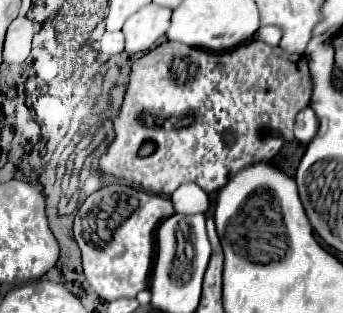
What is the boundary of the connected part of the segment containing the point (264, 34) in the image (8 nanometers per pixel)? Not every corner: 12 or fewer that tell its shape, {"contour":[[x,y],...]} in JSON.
{"contour":[[264,26],[256,34],[258,40],[278,46],[282,30]]}

